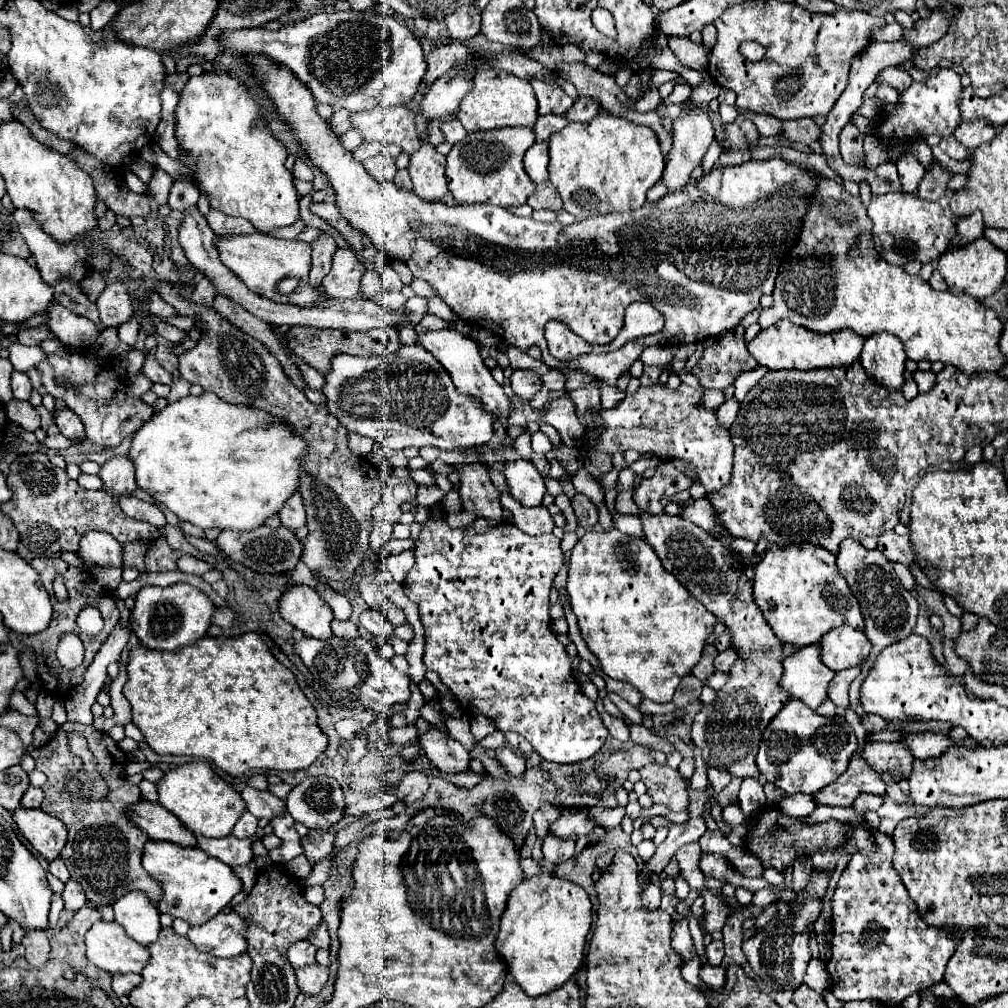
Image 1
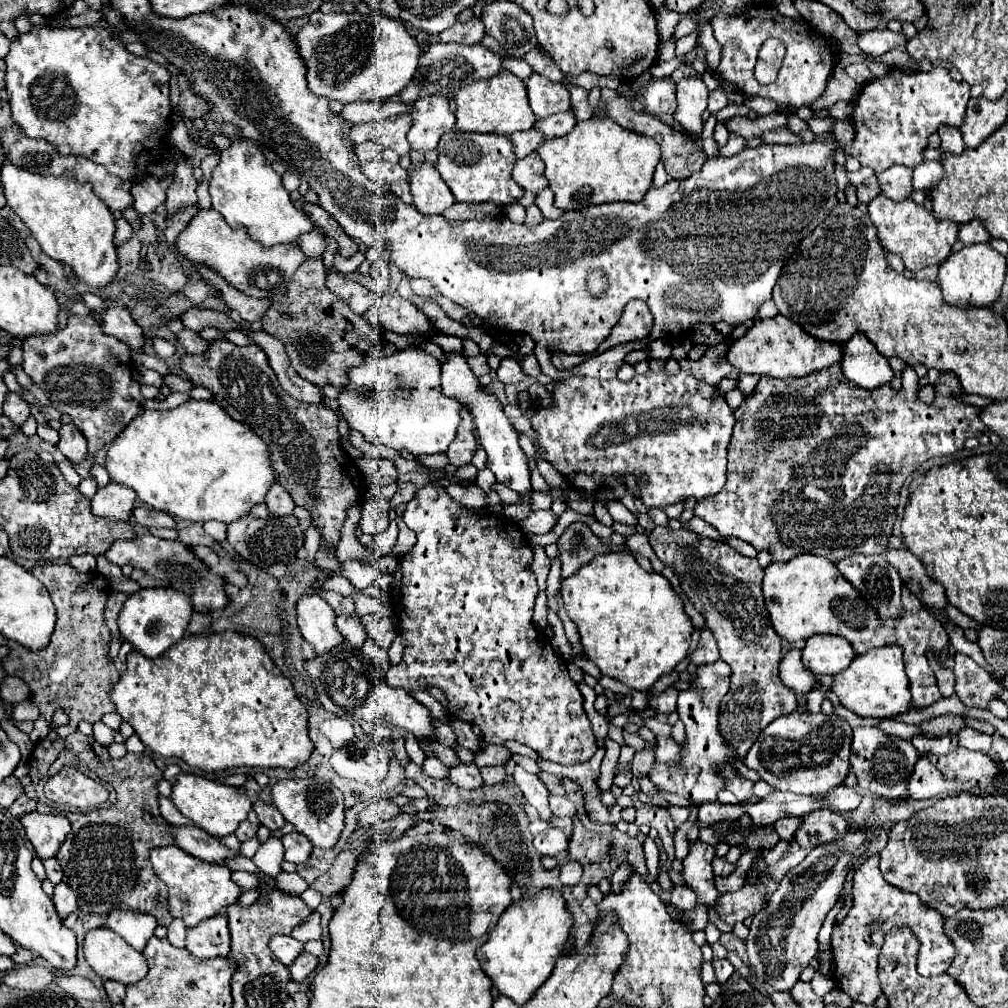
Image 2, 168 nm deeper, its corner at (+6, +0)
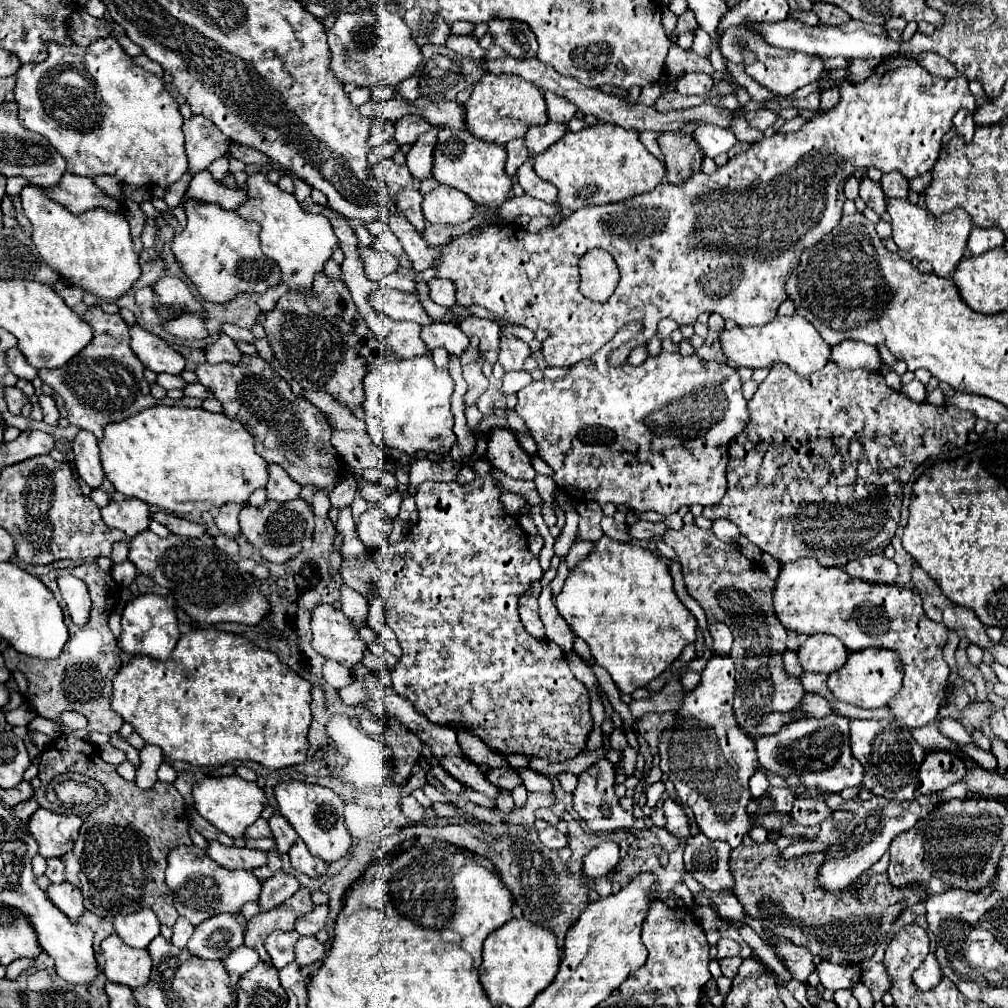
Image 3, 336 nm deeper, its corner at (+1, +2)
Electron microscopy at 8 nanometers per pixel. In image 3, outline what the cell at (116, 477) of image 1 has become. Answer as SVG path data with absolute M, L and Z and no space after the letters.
M124 499L124 501L110 501L106 507L100 509L102 521L108 527L124 531L130 539L148 529L148 505L138 499Z

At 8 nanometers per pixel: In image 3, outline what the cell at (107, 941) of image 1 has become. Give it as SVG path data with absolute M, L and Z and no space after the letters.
M116 933L108 935L102 945L102 971L112 983L128 987L146 985L152 971L152 959L146 949L134 949L126 945Z

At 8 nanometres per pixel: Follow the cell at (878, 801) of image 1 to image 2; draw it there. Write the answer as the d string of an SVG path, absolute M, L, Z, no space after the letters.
M869 857L853 877L853 907L849 915L833 929L833 957L835 957L835 973L833 979L851 995L857 1003L873 1005L875 999L881 995L881 985L877 977L877 955L883 945L883 937L889 929L909 927L921 941L919 959L917 959L917 973L923 977L935 977L947 971L953 961L955 947L943 933L943 915L931 907L927 907L917 895L899 891L897 887L885 883L879 871L879 857Z

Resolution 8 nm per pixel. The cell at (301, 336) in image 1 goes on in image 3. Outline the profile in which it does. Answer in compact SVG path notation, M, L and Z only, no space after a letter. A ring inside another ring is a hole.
M316 273L310 289L296 293L290 289L280 297L276 307L262 315L262 327L274 355L292 373L294 381L304 389L330 393L352 411L364 401L364 375L384 363L388 349L360 317L348 287L342 281L332 281L326 273ZM316 321L326 325L316 325Z

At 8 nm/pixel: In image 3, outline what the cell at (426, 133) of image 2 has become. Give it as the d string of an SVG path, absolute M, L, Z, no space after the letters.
M432 125L428 133L422 133L416 143L412 145L410 153L406 155L406 165L412 173L412 177L416 179L426 179L430 177L430 171L432 171L432 161L434 161L434 147L436 147L436 141L438 141L438 133L442 131L444 127L438 127L438 125Z

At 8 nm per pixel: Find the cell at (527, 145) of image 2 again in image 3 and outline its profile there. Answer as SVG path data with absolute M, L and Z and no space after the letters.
M512 139L506 143L506 151L508 151L508 161L506 161L506 173L510 177L514 177L516 169L530 157L528 155L528 147L524 143L524 139Z

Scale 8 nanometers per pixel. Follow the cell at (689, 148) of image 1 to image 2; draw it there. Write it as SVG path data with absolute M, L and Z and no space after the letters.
M681 79L677 83L675 119L689 135L699 135L703 129L701 113L707 109L709 89L701 79Z

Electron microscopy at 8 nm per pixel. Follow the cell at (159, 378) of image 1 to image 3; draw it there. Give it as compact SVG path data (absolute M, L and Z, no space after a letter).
M186 383L186 387L184 387L184 395L188 395L188 397L198 397L198 399L214 397L212 391L206 389L206 387L200 385L200 383Z

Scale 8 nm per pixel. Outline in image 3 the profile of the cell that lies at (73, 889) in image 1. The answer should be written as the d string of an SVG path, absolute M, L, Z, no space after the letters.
M60 883L60 885L50 885L46 889L50 901L60 909L64 911L64 915L76 923L78 917L84 913L84 905L82 905L82 891L72 885L72 883Z

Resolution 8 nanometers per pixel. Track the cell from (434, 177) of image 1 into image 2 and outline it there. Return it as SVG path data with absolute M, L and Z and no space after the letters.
M425 161L409 175L411 175L411 195L415 199L413 205L417 207L417 211L425 215L441 215L455 203L451 189L443 183L441 175L431 163Z

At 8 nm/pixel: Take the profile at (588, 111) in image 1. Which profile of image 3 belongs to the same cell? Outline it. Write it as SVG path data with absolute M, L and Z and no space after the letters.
M544 123L544 125L534 125L532 129L528 129L526 133L526 145L530 149L530 155L536 157L540 153L544 153L552 143L556 143L558 139L564 137L564 133L568 131L566 123Z

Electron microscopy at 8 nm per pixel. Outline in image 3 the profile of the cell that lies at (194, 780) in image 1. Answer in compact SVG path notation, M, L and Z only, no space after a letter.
M238 775L230 777L206 777L192 789L196 811L210 821L214 827L224 831L228 837L238 839L244 835L246 827L260 817L260 811L266 807L266 795L256 783L248 783Z

